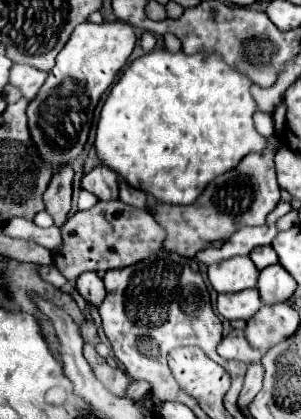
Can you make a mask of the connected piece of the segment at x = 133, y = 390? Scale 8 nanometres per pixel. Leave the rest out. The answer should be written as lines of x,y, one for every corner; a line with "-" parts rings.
132,382
130,386
128,386
128,398
134,398
134,400
138,400
138,398
142,398
144,394
148,394
150,392
150,384
148,382

